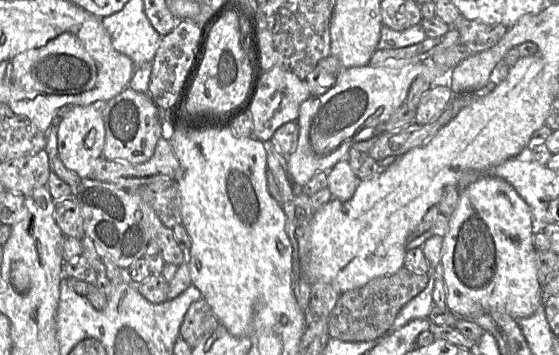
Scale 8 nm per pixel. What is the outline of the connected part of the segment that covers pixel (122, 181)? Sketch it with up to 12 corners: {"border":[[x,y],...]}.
{"border":[[161,137],[140,164],[100,156],[90,178],[138,191],[182,177],[169,140]]}

